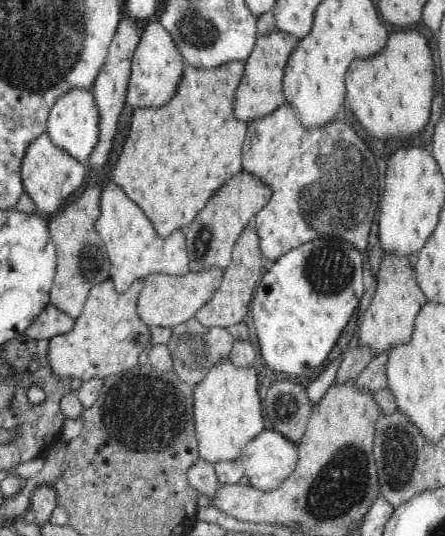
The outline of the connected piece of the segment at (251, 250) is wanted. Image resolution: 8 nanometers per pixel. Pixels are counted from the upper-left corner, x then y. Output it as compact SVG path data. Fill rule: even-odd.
M253 223L245 226L235 243L231 262L224 270L224 277L222 278L221 284L215 290L213 298L201 306L197 310L196 319L203 326L220 326L221 328L227 328L234 324L239 324L245 320L249 307L251 306L253 292L255 286L262 277L263 267L261 264L261 249L260 242L253 227Z

